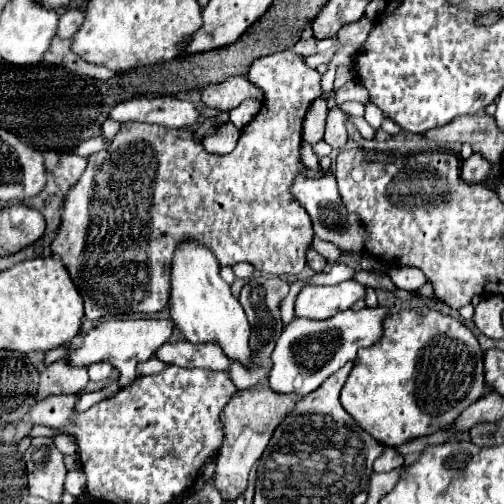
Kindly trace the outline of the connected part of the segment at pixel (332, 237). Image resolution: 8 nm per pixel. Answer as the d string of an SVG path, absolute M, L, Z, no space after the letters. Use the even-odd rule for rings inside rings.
M334 174L324 176L320 180L304 180L300 176L300 180L296 180L296 184L292 184L292 192L294 192L296 200L310 214L312 224L314 224L314 234L318 238L336 244L344 254L362 254L362 252L366 252L368 232L364 230L364 224L360 224L360 216L354 214L354 212L348 212L346 206L342 204Z

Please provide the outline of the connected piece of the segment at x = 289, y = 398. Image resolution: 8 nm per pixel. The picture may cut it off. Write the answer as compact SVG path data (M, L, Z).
M258 384L254 388L238 390L230 402L226 404L222 412L222 424L224 424L224 442L218 454L218 466L214 472L216 488L220 490L222 498L228 496L228 500L236 498L246 490L248 472L252 464L262 456L264 448L268 446L268 440L280 420L292 412L294 404L298 402L298 394L278 394L268 384Z

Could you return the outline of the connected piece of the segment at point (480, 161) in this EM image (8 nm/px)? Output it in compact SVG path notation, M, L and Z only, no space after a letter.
M472 154L468 160L462 162L460 176L464 182L480 184L480 182L484 182L484 176L488 176L488 168L496 168L496 172L500 172L498 164L488 164L488 160L484 160L482 156Z

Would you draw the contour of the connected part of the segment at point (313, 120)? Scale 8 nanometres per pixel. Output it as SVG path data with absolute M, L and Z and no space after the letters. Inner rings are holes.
M324 98L316 100L316 104L312 104L312 108L304 120L304 142L314 146L316 142L320 142L324 138L326 114L328 114L328 108L326 108Z

